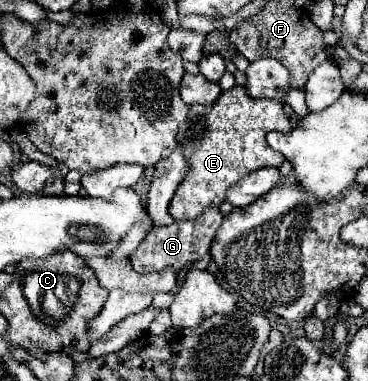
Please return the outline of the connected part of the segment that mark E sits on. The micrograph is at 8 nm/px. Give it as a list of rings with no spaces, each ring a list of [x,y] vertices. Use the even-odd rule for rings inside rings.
[[[235,86],[223,92],[211,108],[197,104],[191,106],[191,114],[179,126],[177,134],[177,142],[183,146],[189,162],[189,172],[169,204],[169,214],[175,220],[193,220],[209,206],[219,208],[225,200],[227,188],[237,184],[249,172],[265,166],[279,168],[285,158],[279,152],[273,152],[265,140],[265,134],[271,130],[291,130],[283,104],[277,100],[253,100],[245,86]]]

